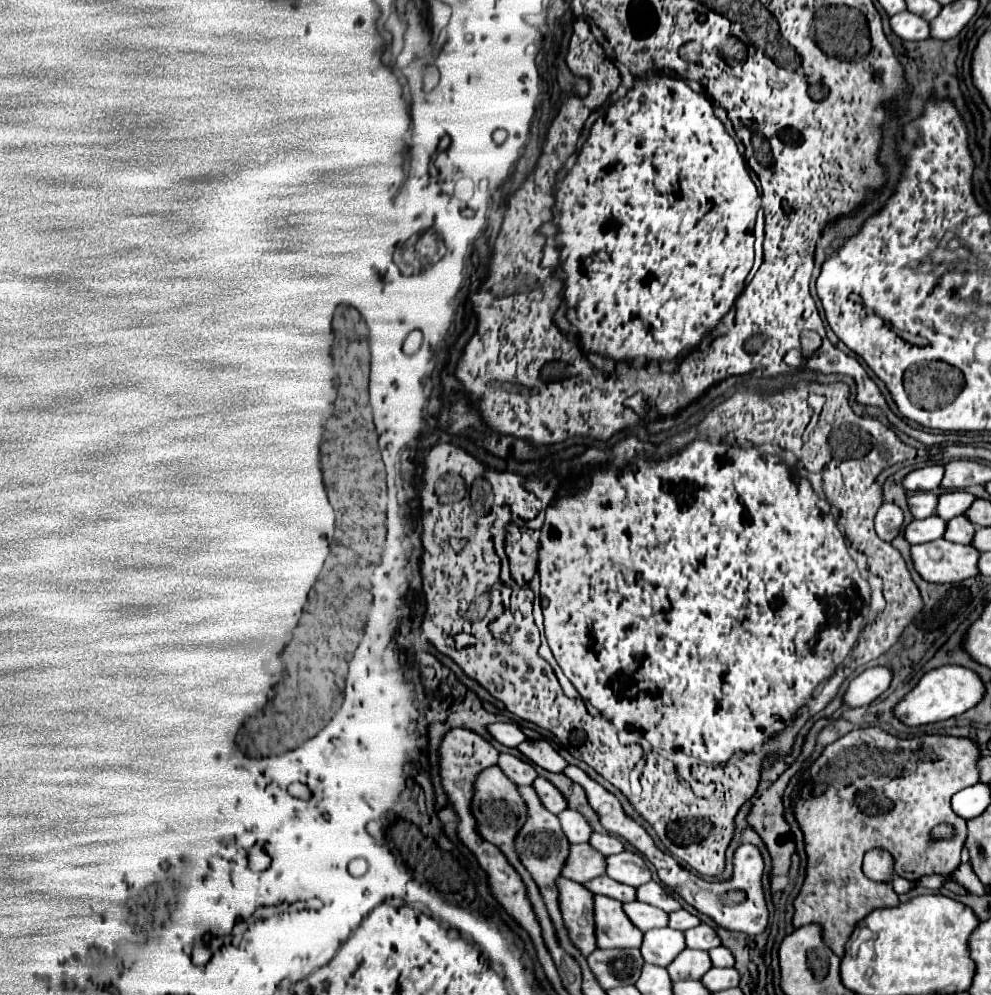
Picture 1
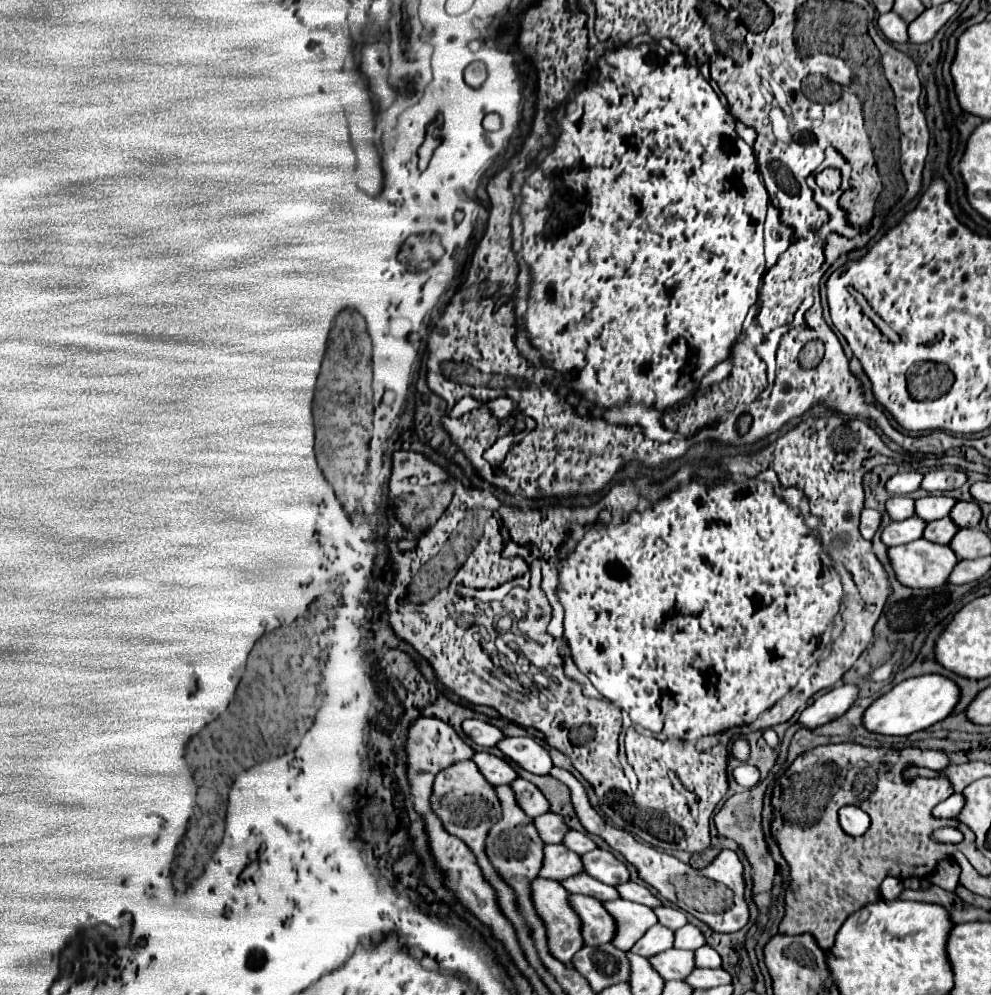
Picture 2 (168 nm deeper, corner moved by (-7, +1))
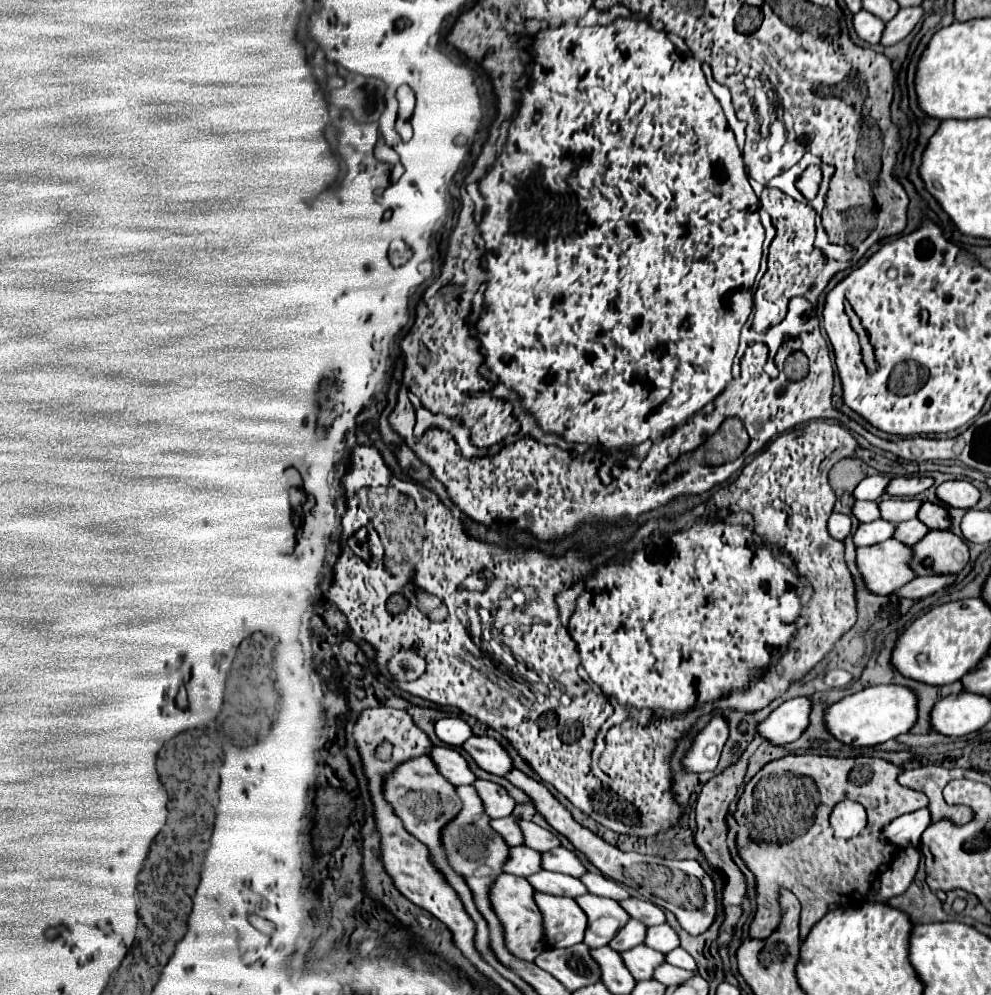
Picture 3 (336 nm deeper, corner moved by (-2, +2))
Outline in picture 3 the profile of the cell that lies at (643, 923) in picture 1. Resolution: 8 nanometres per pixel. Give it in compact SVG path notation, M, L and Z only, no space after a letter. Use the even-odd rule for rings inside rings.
M587 893L575 897L575 903L579 903L583 913L587 913L587 933L583 937L583 943L587 947L607 945L629 919L629 915L613 899Z

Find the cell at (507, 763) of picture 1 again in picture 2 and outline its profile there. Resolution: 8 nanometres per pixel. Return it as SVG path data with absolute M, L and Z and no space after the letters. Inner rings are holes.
M478 752L472 762L478 764L480 772L494 786L498 786L498 784L512 784L518 778L516 770L510 766L510 762L506 758L498 758L498 756L488 754L488 752Z

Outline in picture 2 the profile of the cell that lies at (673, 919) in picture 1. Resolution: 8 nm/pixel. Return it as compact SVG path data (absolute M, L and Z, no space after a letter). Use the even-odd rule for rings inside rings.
M660 906L654 910L656 916L658 916L658 922L670 930L678 930L680 926L688 924L688 918L682 910L678 908L672 908L672 906Z

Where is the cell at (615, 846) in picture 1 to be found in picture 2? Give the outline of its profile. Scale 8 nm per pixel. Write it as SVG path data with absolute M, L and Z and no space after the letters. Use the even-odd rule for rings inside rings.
M568 832L566 836L564 836L564 844L570 848L570 850L574 850L574 852L578 852L578 854L586 854L588 850L596 850L596 842L586 834L586 832Z

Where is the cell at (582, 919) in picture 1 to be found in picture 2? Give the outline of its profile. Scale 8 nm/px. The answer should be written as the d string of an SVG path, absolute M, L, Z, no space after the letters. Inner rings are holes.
M536 878L532 882L532 890L534 906L548 928L552 956L562 962L570 962L576 950L584 946L584 938L580 936L580 916L568 902L568 890L564 890L560 882L548 878Z

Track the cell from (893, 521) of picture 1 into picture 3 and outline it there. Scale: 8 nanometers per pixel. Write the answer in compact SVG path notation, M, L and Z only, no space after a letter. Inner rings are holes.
M833 513L833 515L827 519L827 531L831 533L831 537L837 537L839 541L845 539L845 537L851 533L851 517L849 517L849 515Z

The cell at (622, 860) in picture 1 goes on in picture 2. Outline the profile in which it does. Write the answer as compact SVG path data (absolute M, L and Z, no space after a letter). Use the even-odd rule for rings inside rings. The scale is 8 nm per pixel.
M592 850L582 856L584 870L592 878L598 878L604 884L618 886L620 882L630 880L630 872L622 860L618 860L610 850Z

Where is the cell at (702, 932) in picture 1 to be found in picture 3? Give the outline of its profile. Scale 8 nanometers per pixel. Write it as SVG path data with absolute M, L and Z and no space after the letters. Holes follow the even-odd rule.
M663 923L655 927L647 927L647 937L643 943L659 953L669 953L671 947L679 947L679 937L667 923Z

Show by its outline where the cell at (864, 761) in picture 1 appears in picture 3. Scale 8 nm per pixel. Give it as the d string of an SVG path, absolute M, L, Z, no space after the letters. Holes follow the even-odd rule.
M787 755L783 759L767 763L763 769L757 771L755 777L745 781L743 791L739 793L733 819L737 823L735 843L739 857L755 875L757 911L749 927L751 939L765 939L767 935L771 935L771 931L775 931L779 923L779 905L777 905L779 887L793 891L793 895L797 895L801 903L801 921L799 921L801 937L805 937L811 925L817 923L819 917L827 913L827 905L837 903L843 907L851 907L861 903L861 899L869 893L869 885L875 881L875 873L879 871L879 867L883 863L889 865L899 855L899 849L895 849L893 845L881 839L881 829L899 815L927 807L927 797L923 793L901 787L897 783L899 773L901 767L895 767L893 763L877 757L837 759L837 757L819 757L819 755ZM843 799L859 801L867 811L865 829L857 837L851 837L847 841L835 839L833 829L829 825L829 815L833 807Z

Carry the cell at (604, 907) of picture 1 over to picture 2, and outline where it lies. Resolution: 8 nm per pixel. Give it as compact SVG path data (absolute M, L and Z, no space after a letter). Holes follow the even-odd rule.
M572 894L570 902L582 918L582 936L586 946L600 946L612 942L612 936L616 936L616 922L612 914L604 910L604 904L600 900L588 898L584 894Z

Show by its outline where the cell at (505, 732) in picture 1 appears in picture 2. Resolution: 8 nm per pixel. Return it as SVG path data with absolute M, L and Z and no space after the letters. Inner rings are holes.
M466 720L466 722L462 724L462 728L464 728L464 732L466 732L476 744L486 746L486 748L496 746L496 742L500 742L500 738L506 736L500 728L496 728L496 726L490 724L490 722L484 722L484 720Z

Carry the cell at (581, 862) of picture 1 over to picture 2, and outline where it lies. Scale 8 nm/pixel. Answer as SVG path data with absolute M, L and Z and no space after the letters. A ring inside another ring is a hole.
M552 844L544 848L544 866L540 870L542 878L564 880L572 874L582 874L584 864L580 862L580 854L568 850L564 844Z

